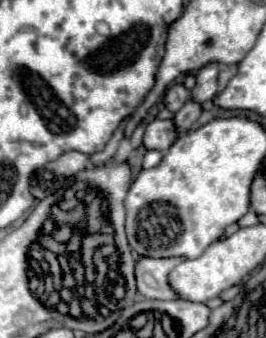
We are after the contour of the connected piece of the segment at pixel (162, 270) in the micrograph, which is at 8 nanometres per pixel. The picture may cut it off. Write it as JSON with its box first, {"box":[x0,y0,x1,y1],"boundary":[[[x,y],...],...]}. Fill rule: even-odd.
{"box":[135,256,183,300],"boundary":[[[141,256],[135,266],[137,290],[143,298],[157,298],[157,300],[177,300],[179,296],[169,288],[167,274],[181,262],[183,258],[165,258],[153,260]]]}

